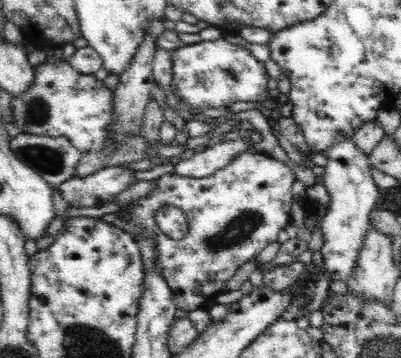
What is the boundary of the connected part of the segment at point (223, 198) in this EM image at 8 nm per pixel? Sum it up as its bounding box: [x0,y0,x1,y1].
[112,151,295,311]

